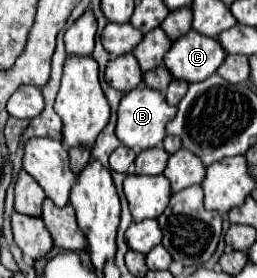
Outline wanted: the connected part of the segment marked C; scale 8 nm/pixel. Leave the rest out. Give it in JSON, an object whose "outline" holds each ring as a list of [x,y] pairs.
{"outline":[[[190,31],[180,41],[174,41],[172,49],[164,57],[164,65],[174,79],[204,81],[222,65],[226,53],[220,43],[198,31]]]}

